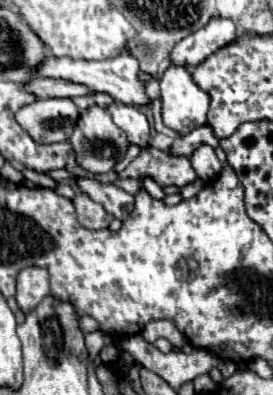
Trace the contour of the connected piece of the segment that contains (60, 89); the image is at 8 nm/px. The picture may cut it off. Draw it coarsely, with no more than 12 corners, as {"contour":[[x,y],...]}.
{"contour":[[55,78],[25,86],[37,98],[77,98],[95,94],[87,86]]}

